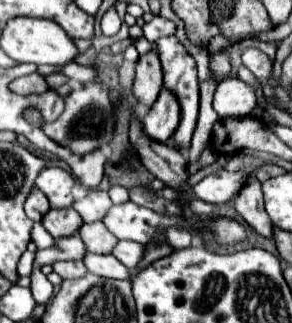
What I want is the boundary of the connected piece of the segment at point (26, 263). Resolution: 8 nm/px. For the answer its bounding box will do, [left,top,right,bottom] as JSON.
[17,250,35,276]

